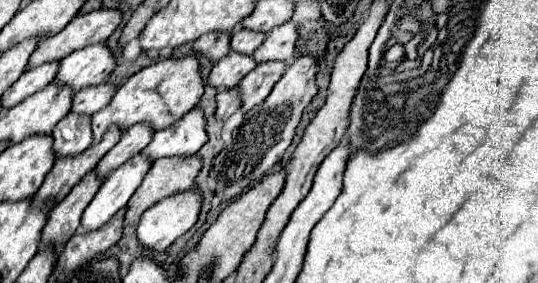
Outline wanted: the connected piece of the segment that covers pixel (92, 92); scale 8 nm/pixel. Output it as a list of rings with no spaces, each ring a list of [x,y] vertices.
[[[99,83],[95,87],[85,87],[83,91],[75,93],[71,111],[83,113],[83,115],[93,115],[113,99],[115,91],[117,91],[117,87],[113,83]]]

